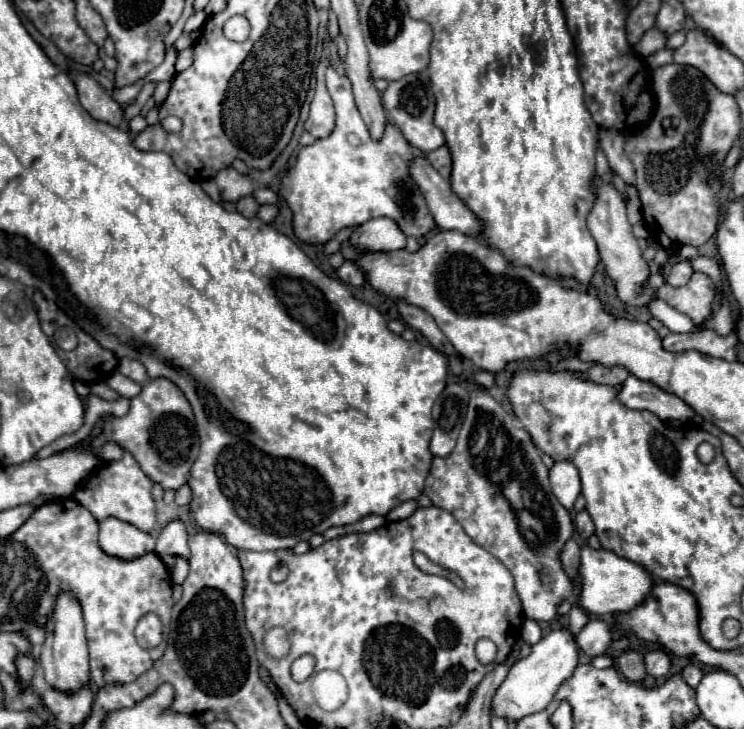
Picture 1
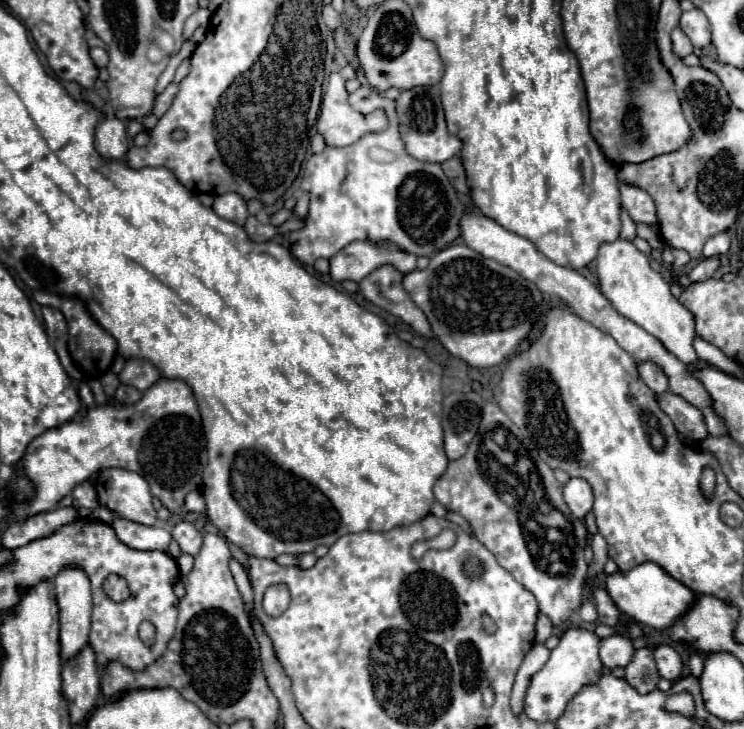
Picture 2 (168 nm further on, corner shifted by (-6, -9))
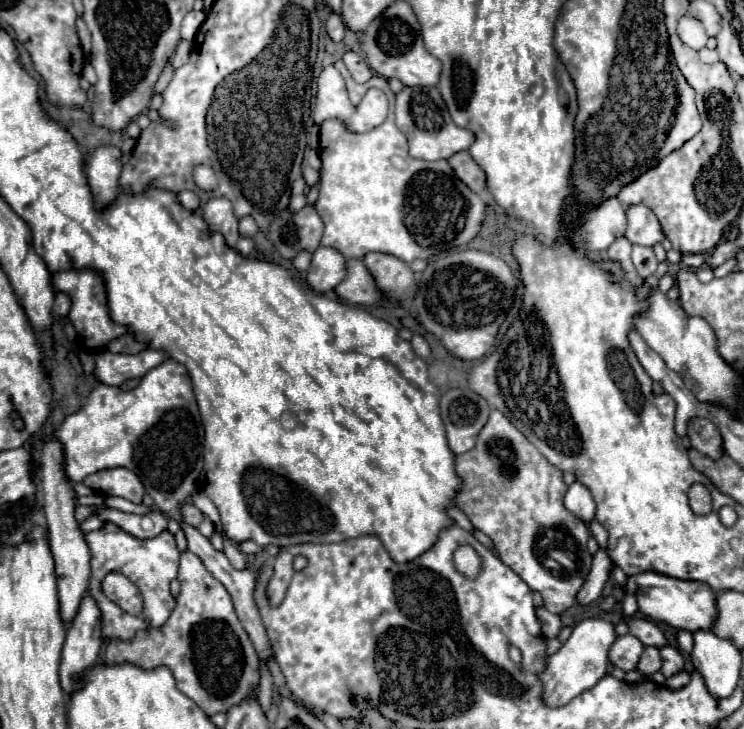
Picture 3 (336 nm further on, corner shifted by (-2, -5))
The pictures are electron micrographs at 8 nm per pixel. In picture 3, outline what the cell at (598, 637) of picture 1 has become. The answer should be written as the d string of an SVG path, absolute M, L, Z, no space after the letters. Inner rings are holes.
M622 635L610 649L610 661L622 671L636 671L636 663L640 661L644 647L646 645L640 643L640 639L636 639L634 635Z

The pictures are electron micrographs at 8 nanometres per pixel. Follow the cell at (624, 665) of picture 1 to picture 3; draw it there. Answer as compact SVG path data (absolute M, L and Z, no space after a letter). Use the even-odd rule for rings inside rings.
M646 647L642 653L642 659L638 663L638 671L644 675L652 675L660 671L660 651L656 647Z

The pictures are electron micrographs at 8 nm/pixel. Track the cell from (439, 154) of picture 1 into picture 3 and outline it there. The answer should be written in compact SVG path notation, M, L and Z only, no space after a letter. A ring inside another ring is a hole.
M460 151L460 153L452 155L452 159L448 159L448 161L450 161L456 177L462 183L466 183L474 193L482 193L486 189L486 175L468 151ZM482 175L484 175L484 179L482 179Z

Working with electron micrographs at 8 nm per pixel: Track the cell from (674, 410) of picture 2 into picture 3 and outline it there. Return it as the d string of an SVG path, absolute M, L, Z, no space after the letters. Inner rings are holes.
M704 417L692 419L688 423L688 437L692 441L692 447L698 449L700 453L708 455L710 459L720 459L720 455L724 455L720 429L712 421L708 421Z

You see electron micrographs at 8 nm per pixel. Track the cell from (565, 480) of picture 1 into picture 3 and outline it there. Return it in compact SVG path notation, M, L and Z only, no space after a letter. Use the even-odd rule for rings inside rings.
M574 483L568 487L568 493L564 497L564 505L570 513L574 513L578 519L582 519L584 523L590 523L594 519L596 513L596 505L594 499L588 491L588 487L584 487L582 483Z

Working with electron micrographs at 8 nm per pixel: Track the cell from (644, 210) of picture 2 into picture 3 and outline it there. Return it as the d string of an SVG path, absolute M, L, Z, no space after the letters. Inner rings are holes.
M644 205L628 207L626 217L628 217L626 239L630 243L644 245L644 247L654 247L656 243L660 243L664 239L660 223L648 207L644 207Z

